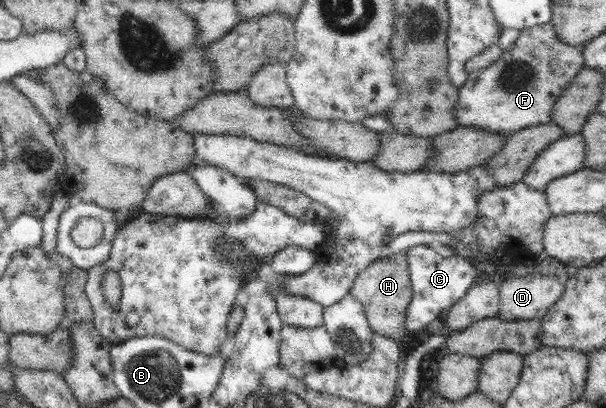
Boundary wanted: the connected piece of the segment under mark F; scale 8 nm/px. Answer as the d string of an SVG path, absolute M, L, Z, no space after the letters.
M553 23L524 28L511 50L502 51L501 56L484 69L468 73L465 84L458 89L458 126L479 127L507 136L528 126L548 123L552 120L552 110L557 99L585 66L583 46L561 42L556 37Z

